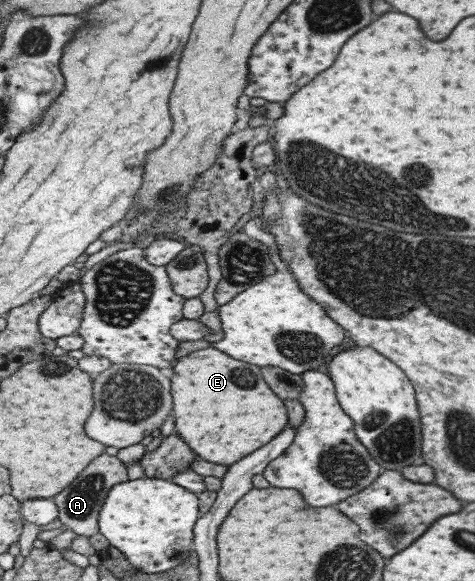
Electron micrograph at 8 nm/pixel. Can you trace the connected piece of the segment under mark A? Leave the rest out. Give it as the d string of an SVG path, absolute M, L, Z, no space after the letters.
M100 454L66 486L51 497L57 507L57 518L76 535L90 537L97 532L97 517L104 495L112 485L126 481L126 466L116 457Z

